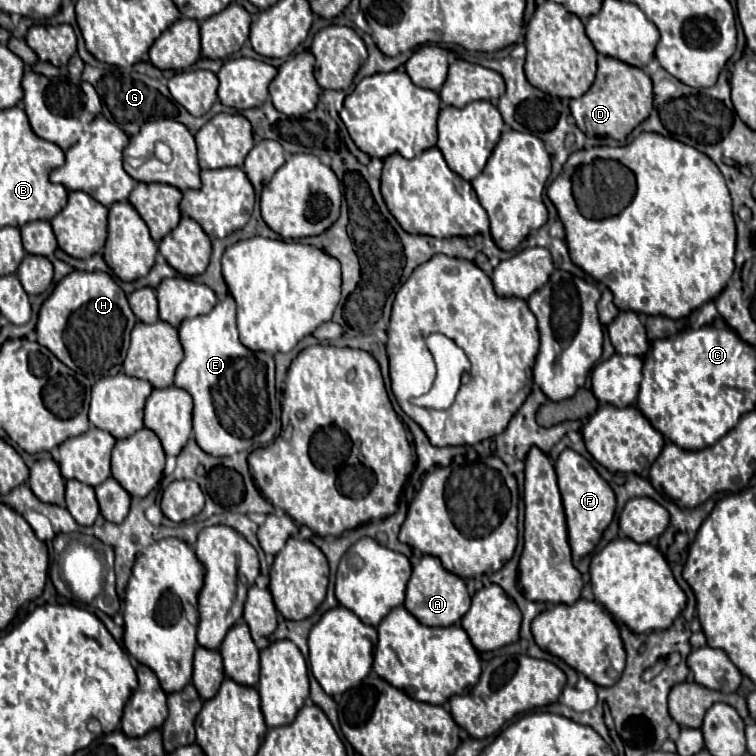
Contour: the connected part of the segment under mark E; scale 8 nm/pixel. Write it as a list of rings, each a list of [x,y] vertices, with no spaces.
[[[229,295],[219,301],[211,313],[185,319],[179,325],[179,339],[185,349],[185,359],[175,373],[175,385],[185,389],[193,397],[193,435],[197,445],[211,455],[227,457],[245,449],[269,445],[277,435],[277,423],[281,425],[281,405],[275,399],[275,363],[269,353],[249,351],[237,335],[235,325],[235,299]]]

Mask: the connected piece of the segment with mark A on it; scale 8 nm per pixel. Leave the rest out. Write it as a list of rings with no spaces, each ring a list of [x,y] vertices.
[[[425,555],[415,567],[413,567],[413,575],[407,583],[407,597],[405,597],[405,607],[411,615],[415,615],[415,619],[423,625],[431,625],[431,627],[449,627],[461,621],[461,617],[467,613],[471,605],[471,597],[467,591],[467,585],[461,577],[453,575],[451,571],[447,571],[441,563],[441,559]]]

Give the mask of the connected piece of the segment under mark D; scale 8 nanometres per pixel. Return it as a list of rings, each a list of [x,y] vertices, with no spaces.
[[[599,55],[597,61],[597,77],[591,89],[569,103],[571,115],[575,117],[577,127],[587,137],[613,137],[617,141],[625,141],[627,135],[649,117],[653,109],[653,87],[649,75],[633,65],[627,65],[615,57]]]

